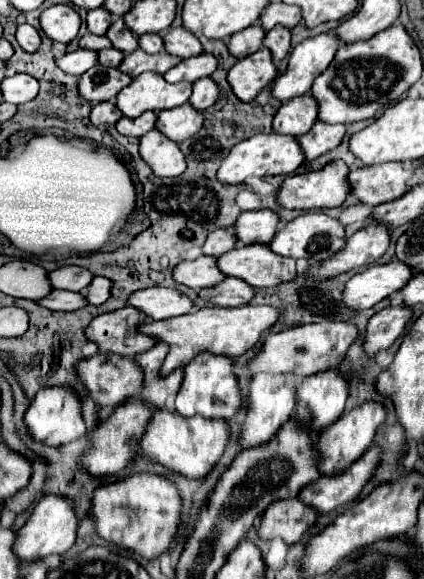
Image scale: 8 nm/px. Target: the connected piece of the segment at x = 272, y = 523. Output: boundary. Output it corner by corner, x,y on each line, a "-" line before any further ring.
295,498
273,500
263,514
263,522
259,528
261,538
283,538
287,544
295,544
303,538
303,534
317,522
319,514
315,508

